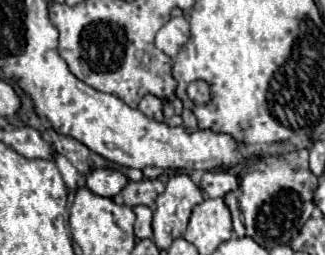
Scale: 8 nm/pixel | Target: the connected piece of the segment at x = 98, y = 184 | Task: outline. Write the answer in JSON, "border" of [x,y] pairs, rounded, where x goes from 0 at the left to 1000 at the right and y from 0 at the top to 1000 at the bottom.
{"border":[[[289,663],[271,694],[265,694],[265,725],[283,757],[308,765],[308,773],[351,773],[363,765],[382,725],[394,718],[388,686],[363,663]]]}

